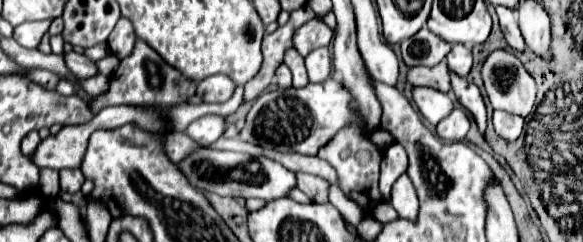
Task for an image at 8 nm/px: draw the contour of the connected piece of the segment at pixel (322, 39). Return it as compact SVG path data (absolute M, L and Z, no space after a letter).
M319 18L303 24L295 36L293 36L293 46L301 56L307 56L311 50L329 46L333 40L333 30Z

